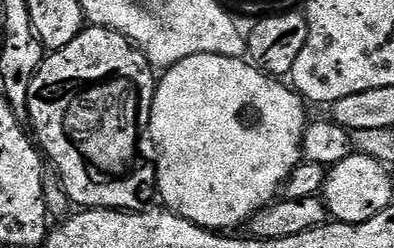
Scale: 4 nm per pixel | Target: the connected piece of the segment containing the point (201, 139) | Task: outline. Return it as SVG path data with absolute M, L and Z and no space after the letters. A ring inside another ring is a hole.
M203 54L202 56L190 56L178 64L169 66L163 71L162 77L156 83L156 95L152 101L152 114L148 118L147 133L150 142L156 145L156 188L158 198L167 209L174 211L178 216L198 224L204 230L215 230L217 232L232 232L235 226L243 227L252 215L257 214L264 207L272 205L277 201L282 187L288 181L288 177L294 172L294 168L302 161L302 147L304 145L304 130L308 127L310 115L304 111L305 99L296 93L291 85L283 86L279 77L266 74L256 69L251 61L244 58L227 58L217 54Z

